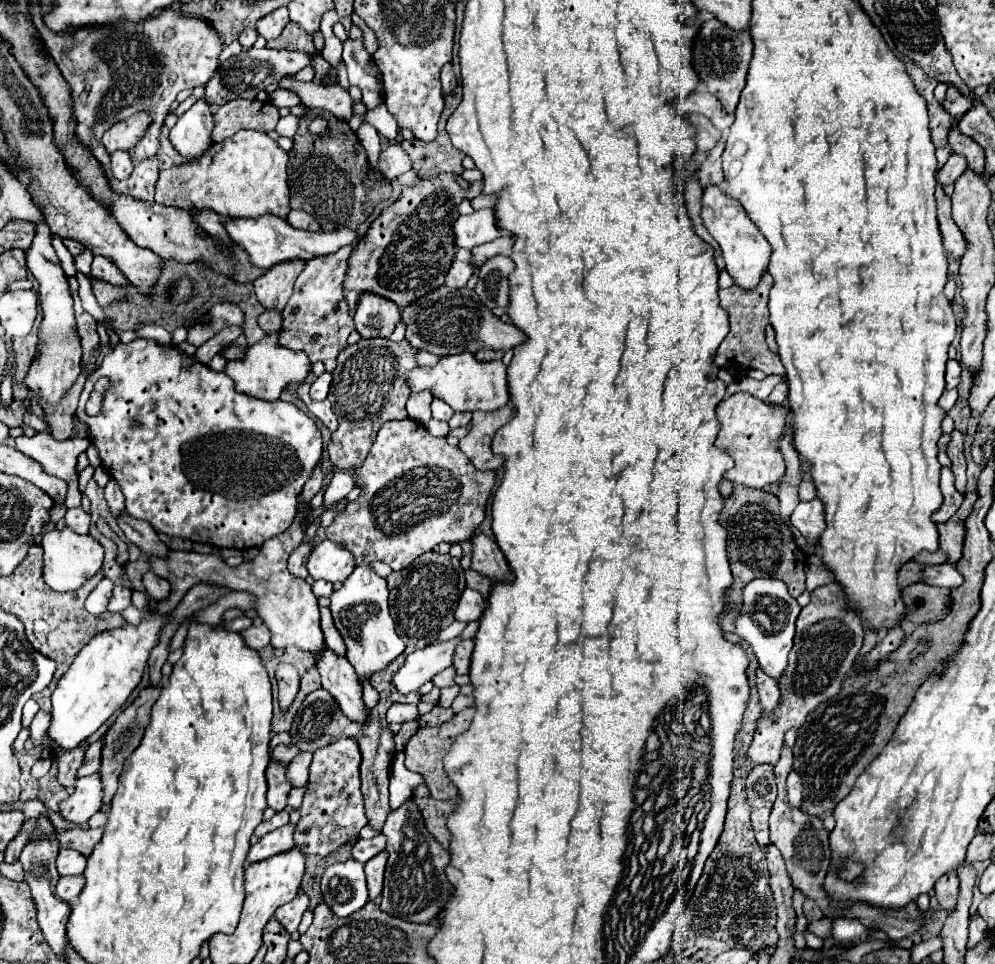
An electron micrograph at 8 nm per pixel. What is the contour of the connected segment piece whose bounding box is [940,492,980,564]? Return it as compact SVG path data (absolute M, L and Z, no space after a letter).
M968 492L964 496L964 502L960 506L960 510L944 524L940 524L940 550L944 550L948 554L948 560L954 564L962 558L962 544L964 544L964 536L966 536L966 518L970 516L974 502L978 500L978 492Z

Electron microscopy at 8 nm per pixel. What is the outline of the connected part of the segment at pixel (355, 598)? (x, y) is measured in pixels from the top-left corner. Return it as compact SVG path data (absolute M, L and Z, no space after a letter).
M358 566L348 580L344 580L344 584L340 586L340 590L334 590L330 596L330 610L332 610L332 618L334 618L334 626L340 632L340 636L344 638L346 644L346 658L348 662L354 666L358 682L362 684L366 678L370 678L372 674L376 674L378 670L386 668L392 660L396 660L402 652L404 652L404 642L398 638L396 634L396 624L390 618L388 612L388 588L386 588L386 580L380 578L372 568L368 566Z

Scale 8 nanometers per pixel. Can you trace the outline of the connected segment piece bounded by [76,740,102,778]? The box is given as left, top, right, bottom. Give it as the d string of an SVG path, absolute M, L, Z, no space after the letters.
M102 740L94 742L94 744L86 750L84 762L82 762L82 766L78 768L78 774L76 774L78 778L90 776L90 774L96 774L96 772L98 772L98 768L100 768L100 752L102 752Z

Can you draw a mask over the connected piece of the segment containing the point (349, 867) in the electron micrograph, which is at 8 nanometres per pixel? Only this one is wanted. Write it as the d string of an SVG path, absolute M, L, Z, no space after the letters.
M356 860L336 862L324 870L320 880L324 902L338 918L346 918L368 902L364 864Z

